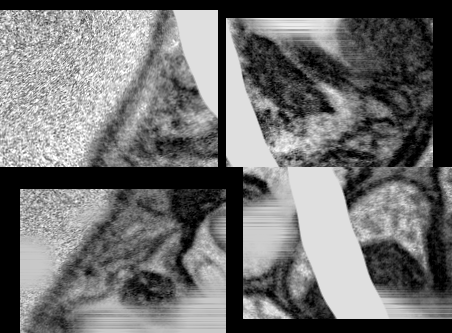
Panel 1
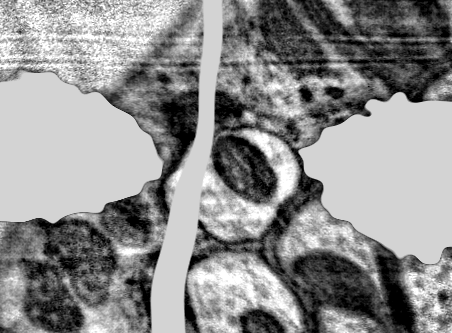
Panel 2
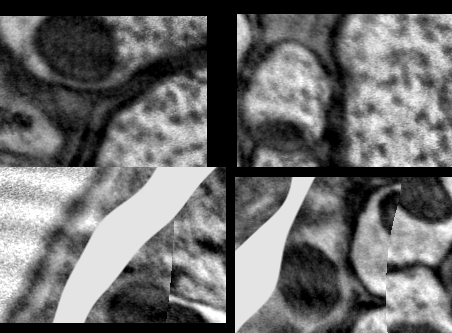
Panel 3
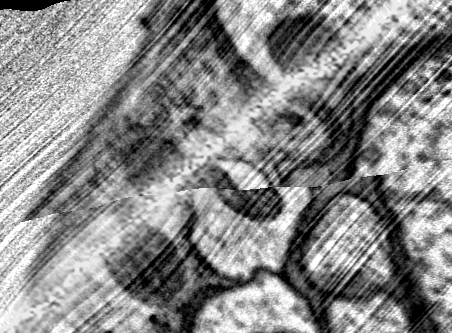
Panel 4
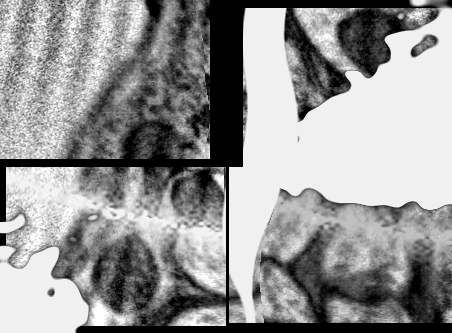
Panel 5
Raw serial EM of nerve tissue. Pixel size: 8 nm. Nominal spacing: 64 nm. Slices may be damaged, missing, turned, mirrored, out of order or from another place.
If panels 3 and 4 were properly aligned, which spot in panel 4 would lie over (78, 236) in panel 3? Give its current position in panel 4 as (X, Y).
(121, 119)

